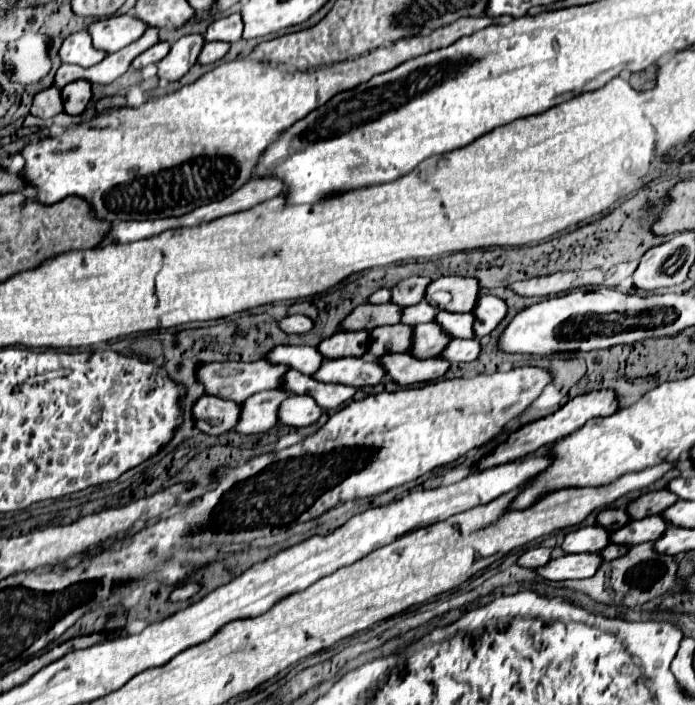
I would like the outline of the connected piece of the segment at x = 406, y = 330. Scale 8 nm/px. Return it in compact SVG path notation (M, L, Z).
M397 323L377 327L369 333L369 353L381 357L385 353L409 353L413 345L413 327Z

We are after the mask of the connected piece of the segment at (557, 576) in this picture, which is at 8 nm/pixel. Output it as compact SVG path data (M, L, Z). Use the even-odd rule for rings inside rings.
M583 553L583 555L563 555L551 559L547 565L537 567L537 575L553 581L563 579L585 579L595 575L597 567L601 565L601 557L597 553Z

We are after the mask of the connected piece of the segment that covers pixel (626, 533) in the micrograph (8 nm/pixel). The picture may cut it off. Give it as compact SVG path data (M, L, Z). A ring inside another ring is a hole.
M651 515L639 521L629 521L617 531L609 533L609 543L619 545L637 545L645 541L657 541L667 529L667 523L661 515Z

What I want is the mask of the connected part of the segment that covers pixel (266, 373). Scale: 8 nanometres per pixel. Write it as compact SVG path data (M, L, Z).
M265 359L255 363L235 363L235 361L223 361L223 363L203 363L197 371L197 383L205 387L207 395L215 395L221 399L229 399L235 403L245 401L253 393L259 393L263 389L277 389L277 381L281 381L281 373L285 373L289 367L285 365L271 365Z

